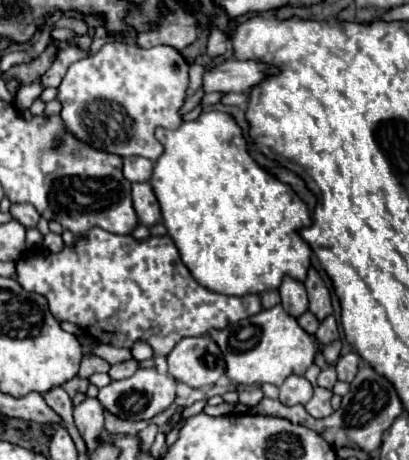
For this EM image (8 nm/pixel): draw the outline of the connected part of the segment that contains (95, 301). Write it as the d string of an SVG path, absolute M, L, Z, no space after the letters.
M92 228L86 238L76 238L74 248L64 246L64 250L58 254L28 254L16 262L16 268L16 280L20 286L28 292L36 292L48 298L50 312L56 320L74 322L82 328L82 332L88 332L98 342L108 342L112 346L130 348L136 340L144 340L154 348L156 356L166 356L184 336L206 336L210 328L226 328L228 324L254 316L262 310L260 298L256 294L228 298L200 286L182 264L178 248L170 236L150 236L148 240L138 242L132 236L118 236L102 228Z

